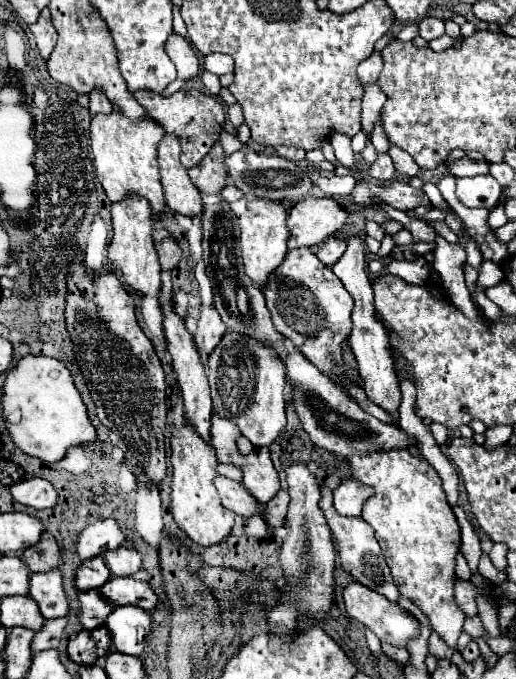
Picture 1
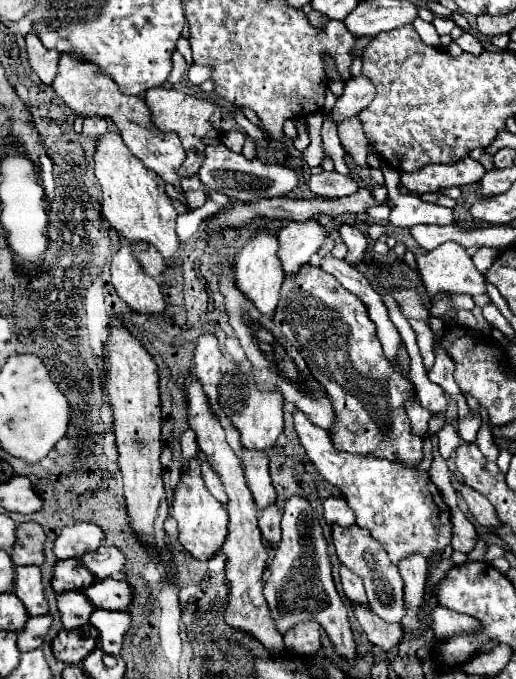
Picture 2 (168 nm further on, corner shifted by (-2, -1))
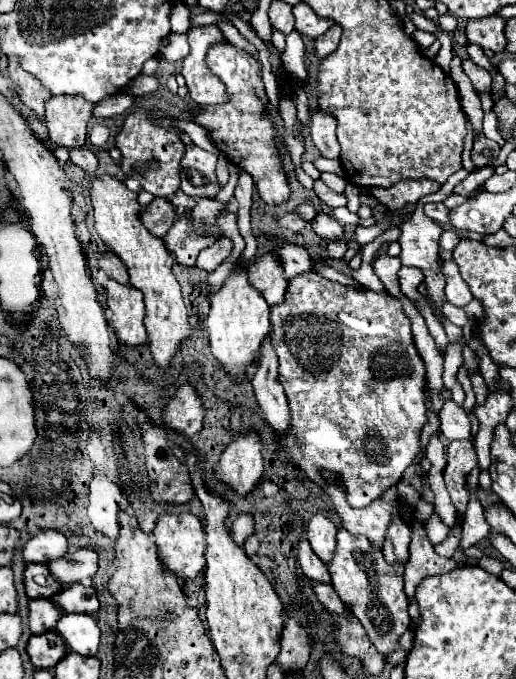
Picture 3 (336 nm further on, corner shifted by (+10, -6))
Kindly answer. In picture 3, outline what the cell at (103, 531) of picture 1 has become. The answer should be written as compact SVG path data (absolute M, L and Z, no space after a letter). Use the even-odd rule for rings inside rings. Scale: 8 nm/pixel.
M42 530L28 544L24 544L22 554L26 562L52 562L68 552L68 538L58 530Z

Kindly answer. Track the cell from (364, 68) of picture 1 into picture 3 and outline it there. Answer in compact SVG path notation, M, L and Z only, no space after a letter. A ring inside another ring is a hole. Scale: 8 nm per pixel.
M324 110L312 112L310 126L312 142L324 158L340 158L340 144L336 140L336 118Z

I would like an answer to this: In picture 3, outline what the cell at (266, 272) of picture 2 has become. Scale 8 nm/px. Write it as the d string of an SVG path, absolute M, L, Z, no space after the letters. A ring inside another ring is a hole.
M246 268L232 270L232 274L222 282L222 288L210 298L210 314L206 324L208 324L212 356L238 382L246 376L248 366L254 364L258 356L258 348L264 336L270 332L268 312L270 306L268 302L264 302L264 296L250 284Z

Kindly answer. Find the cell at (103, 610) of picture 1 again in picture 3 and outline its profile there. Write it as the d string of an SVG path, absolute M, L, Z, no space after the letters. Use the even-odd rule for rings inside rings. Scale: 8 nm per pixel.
M48 598L30 600L30 630L34 634L54 630L56 622L62 618L62 610Z

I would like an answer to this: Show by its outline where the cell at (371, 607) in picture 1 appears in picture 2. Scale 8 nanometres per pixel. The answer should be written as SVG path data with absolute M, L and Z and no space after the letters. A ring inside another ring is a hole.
M340 565L340 581L342 581L342 589L346 593L346 597L350 601L356 601L356 603L368 603L366 599L366 593L364 593L364 585L360 581L360 577L356 573L352 573L348 567Z

